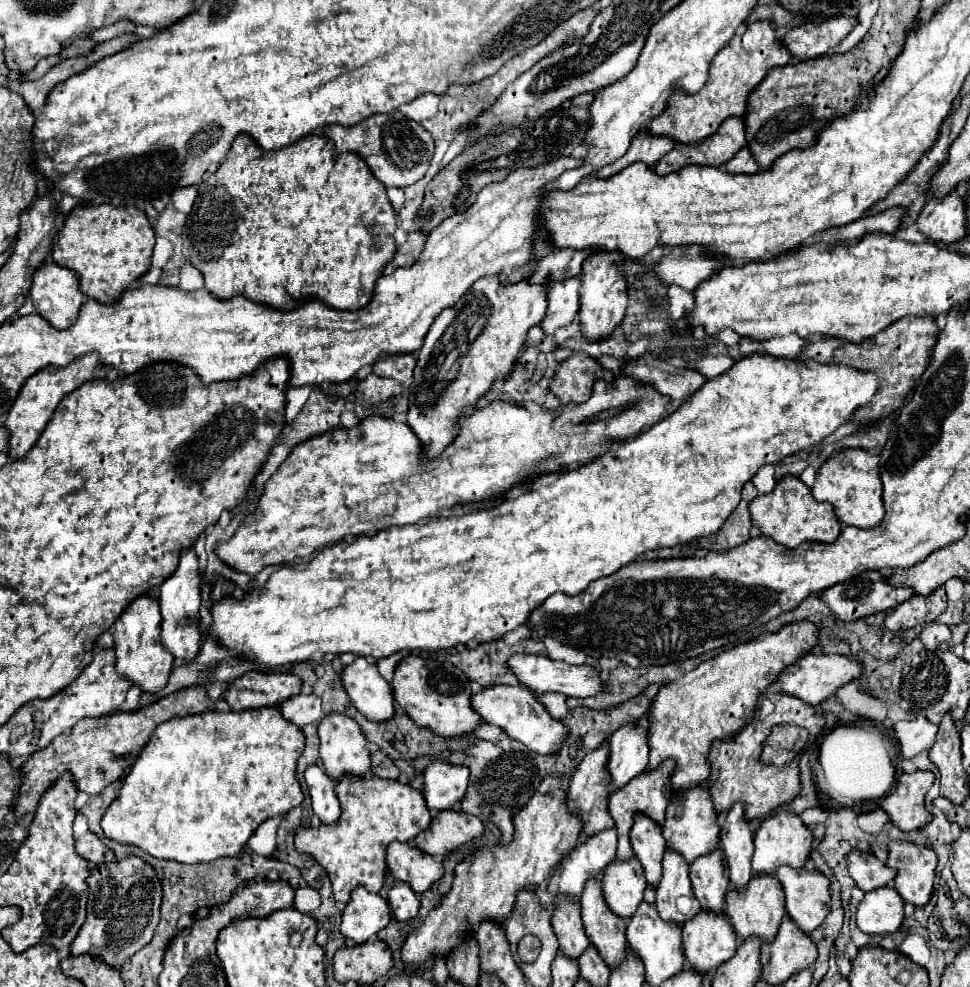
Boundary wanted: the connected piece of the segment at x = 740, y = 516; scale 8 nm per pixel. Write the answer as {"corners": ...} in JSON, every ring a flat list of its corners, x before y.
{"corners":[[746,483,742,489,742,499,740,505,736,507,736,511,732,511,732,515,726,519,726,523,722,525,722,529,716,535,718,541,718,549,734,549,742,543,746,543,750,539,750,511,748,511,748,503,756,497,756,489,752,483]]}

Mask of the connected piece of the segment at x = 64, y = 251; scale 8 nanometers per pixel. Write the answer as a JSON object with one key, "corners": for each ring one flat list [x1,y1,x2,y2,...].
{"corners":[[102,203,98,207,78,205,58,231,58,241,52,247,52,259,80,275,82,293,106,305,118,301,136,279,148,273,152,249,154,231,142,209,114,207,110,203]]}

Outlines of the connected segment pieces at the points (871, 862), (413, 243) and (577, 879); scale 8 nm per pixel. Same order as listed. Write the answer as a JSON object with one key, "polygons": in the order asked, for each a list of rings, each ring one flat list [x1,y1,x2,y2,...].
{"polygons":[[[858,849,848,853,848,871,850,871,850,877,864,893,884,887,896,877,894,869,886,867,872,853,864,853]],[[422,231,408,233,408,241,396,249,396,257,392,263,396,267,408,267,408,265,416,263,416,259,420,257,420,253,424,249,424,243,426,243,426,233,422,233]],[[608,829,608,831,600,831,592,837,584,837,564,859,562,863,558,863,552,871,552,879,548,879,548,889,544,893,540,893,540,901,546,909,554,909,554,901,556,901,556,895,558,893,566,893,570,895,572,899,580,899,580,893,584,889,584,883,590,879,590,877,602,877,602,871,604,867,608,867,608,863,614,861,616,857,616,843,618,843,618,837,616,837,616,829]]]}

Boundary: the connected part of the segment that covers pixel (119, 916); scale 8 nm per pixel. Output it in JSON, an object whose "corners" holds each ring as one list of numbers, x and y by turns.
{"corners":[[90,831,76,841,76,851,90,865,100,865,100,863,102,865,94,867,90,877,86,879,88,883,86,921,70,947,70,955,92,955,120,971,124,961,130,959,142,947,146,947,156,931,156,925,160,921,160,901,162,901,160,877,152,867,148,867,138,857,114,861,114,853]]}

